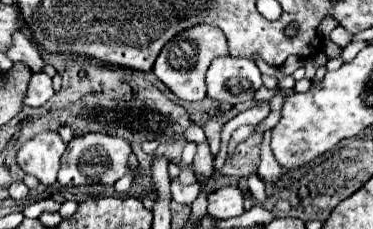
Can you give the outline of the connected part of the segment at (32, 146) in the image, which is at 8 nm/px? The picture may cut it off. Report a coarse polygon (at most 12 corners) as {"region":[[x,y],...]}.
{"region":[[43,132],[19,148],[17,164],[43,186],[57,182],[65,144]]}

